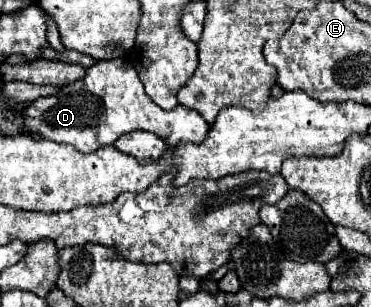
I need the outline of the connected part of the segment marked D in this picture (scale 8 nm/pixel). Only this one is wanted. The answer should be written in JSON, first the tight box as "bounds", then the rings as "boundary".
{"bounds":[22,58,210,152],"boundary":[[[122,58],[96,62],[94,66],[90,66],[86,70],[86,76],[82,80],[78,80],[74,84],[68,84],[68,86],[62,86],[58,90],[58,94],[38,98],[30,106],[26,106],[22,110],[22,118],[24,118],[24,132],[28,136],[36,136],[36,138],[40,136],[44,140],[72,144],[80,152],[92,152],[92,150],[98,150],[104,144],[114,144],[122,134],[132,132],[132,130],[154,132],[166,142],[166,146],[176,146],[176,142],[196,144],[196,142],[202,142],[206,138],[206,132],[208,132],[208,126],[210,126],[194,110],[186,110],[184,106],[176,106],[174,110],[164,110],[156,102],[152,102],[152,98],[148,98],[148,94],[144,92],[144,84],[142,84],[138,72],[134,70],[134,66],[126,60],[122,60]]]}

